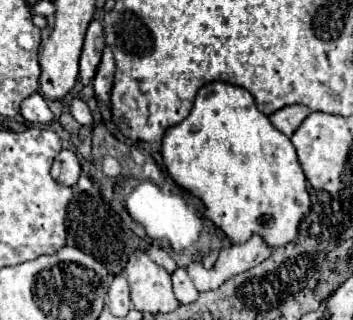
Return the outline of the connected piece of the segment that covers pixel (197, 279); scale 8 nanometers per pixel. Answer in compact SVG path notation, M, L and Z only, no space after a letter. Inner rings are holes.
M252 235L242 245L222 247L216 263L210 269L194 261L186 267L186 271L198 291L210 291L210 289L220 287L226 279L260 265L264 259L268 259L270 251L272 249L258 235Z

